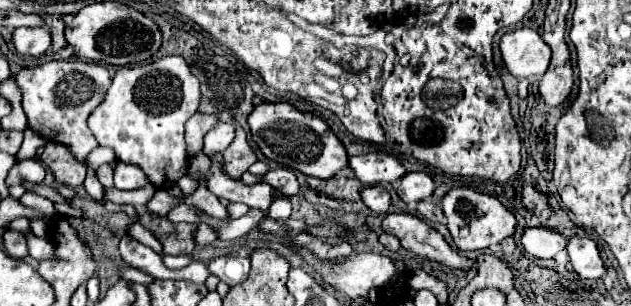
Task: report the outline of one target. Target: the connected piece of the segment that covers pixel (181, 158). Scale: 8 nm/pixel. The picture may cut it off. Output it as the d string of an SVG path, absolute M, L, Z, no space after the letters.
M166 56L132 68L120 68L88 126L100 146L116 150L116 158L140 166L156 188L168 188L188 174L184 124L200 106L200 82L182 56Z

